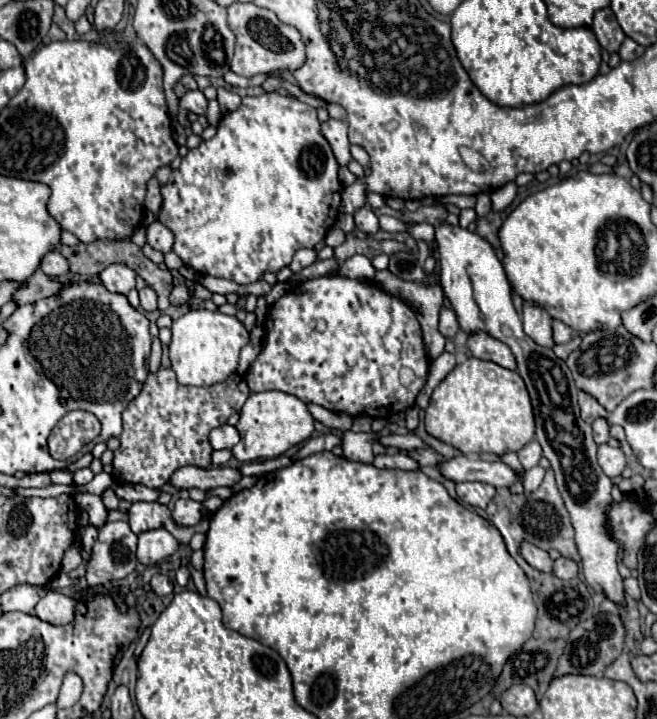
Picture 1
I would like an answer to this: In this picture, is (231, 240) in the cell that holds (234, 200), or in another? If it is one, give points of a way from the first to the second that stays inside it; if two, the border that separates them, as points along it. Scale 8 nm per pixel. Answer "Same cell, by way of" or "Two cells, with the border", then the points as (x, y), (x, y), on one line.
Same cell, by way of (231, 237)

